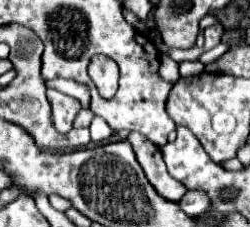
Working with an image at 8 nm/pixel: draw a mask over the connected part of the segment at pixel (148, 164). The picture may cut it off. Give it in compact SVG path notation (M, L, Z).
M129 133L127 141L133 145L133 151L137 155L139 165L143 167L149 183L169 201L181 201L185 195L185 187L175 181L165 167L165 161L161 157L161 149L153 145L149 139L145 139L141 133Z

